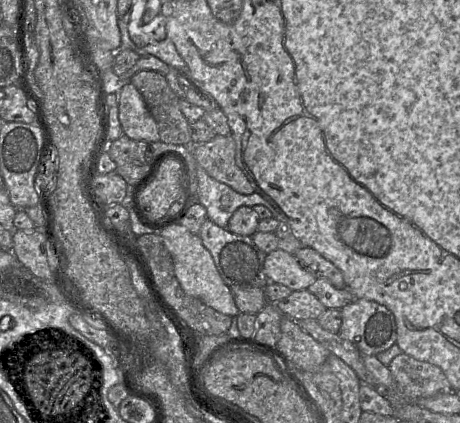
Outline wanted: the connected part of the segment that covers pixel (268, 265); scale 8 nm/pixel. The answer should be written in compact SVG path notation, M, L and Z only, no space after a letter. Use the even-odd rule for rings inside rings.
M281 249L266 255L264 270L269 282L282 284L292 291L307 290L317 279L299 263L294 254Z

